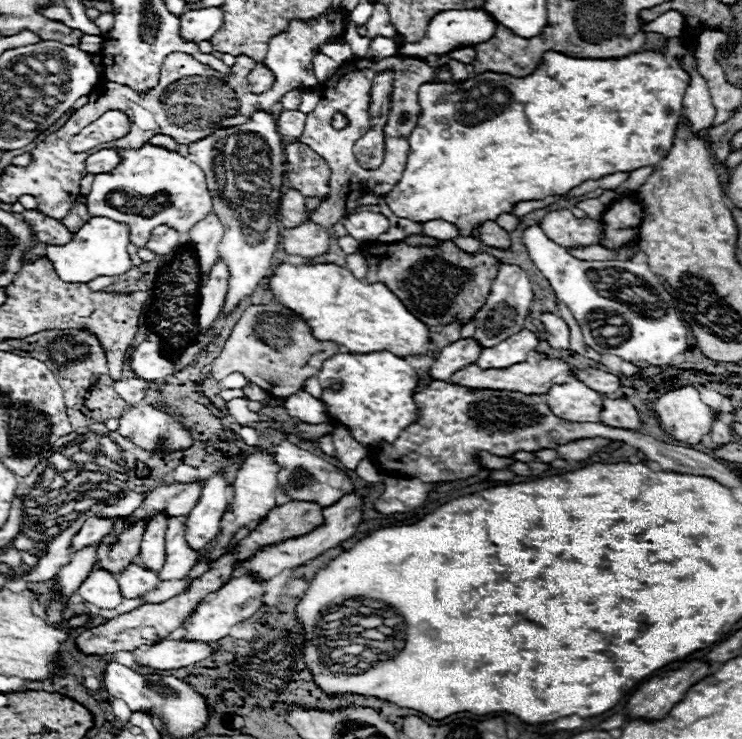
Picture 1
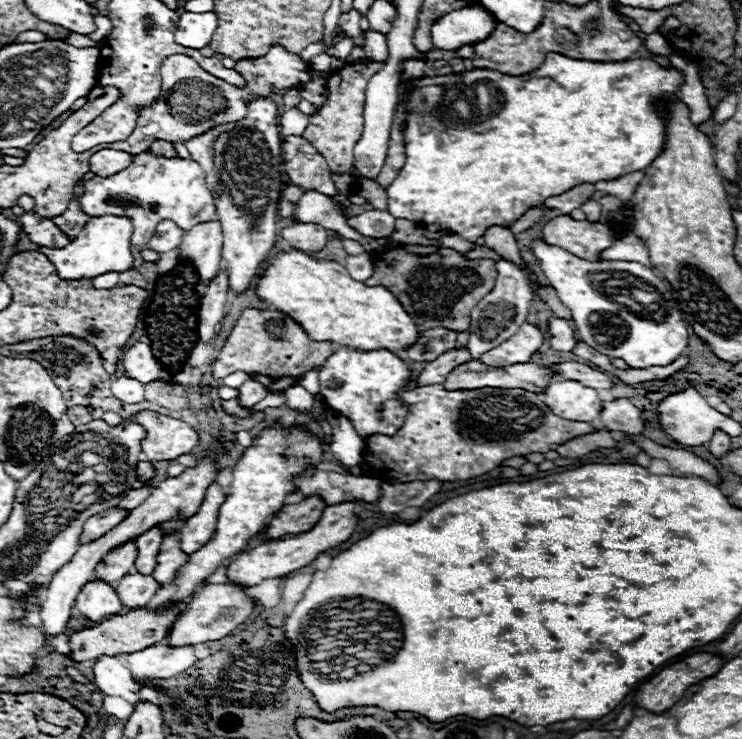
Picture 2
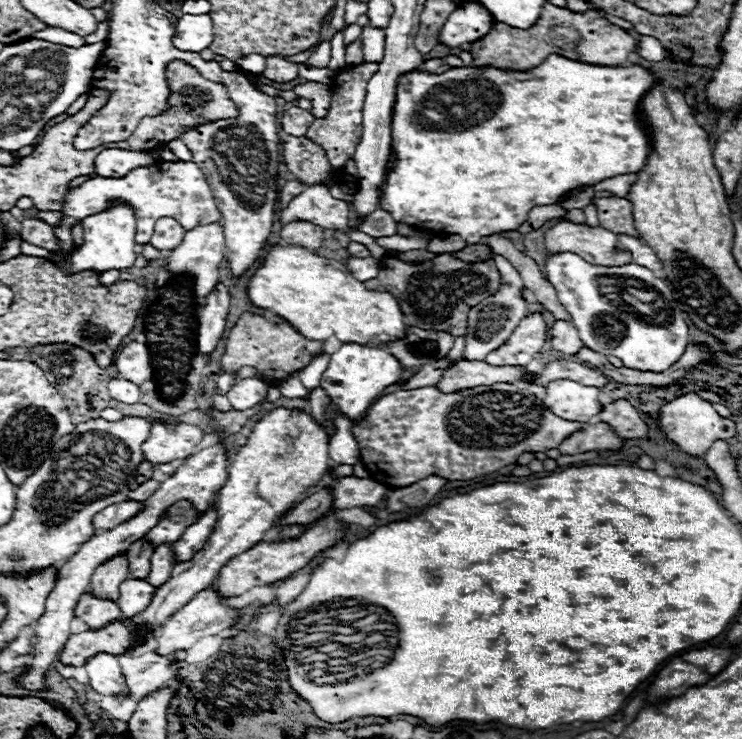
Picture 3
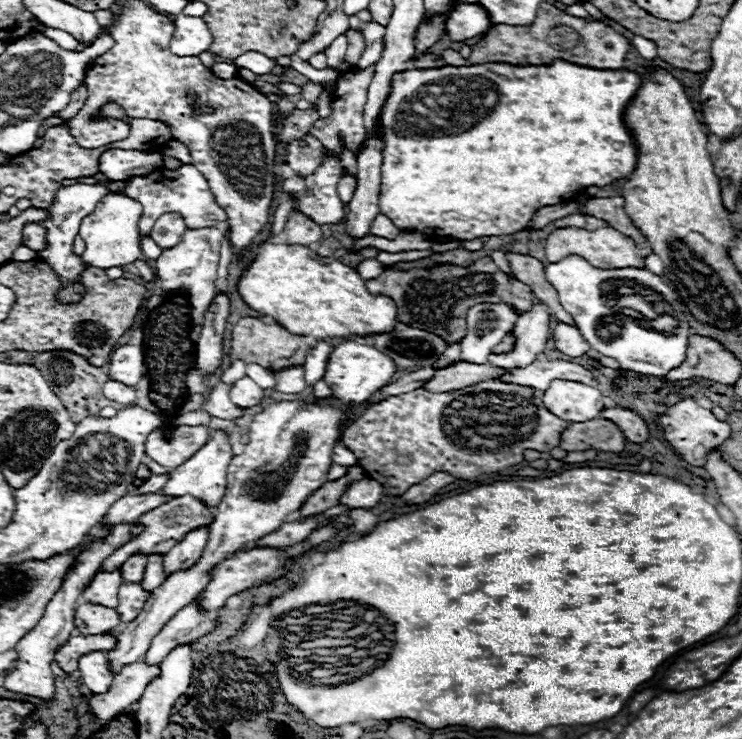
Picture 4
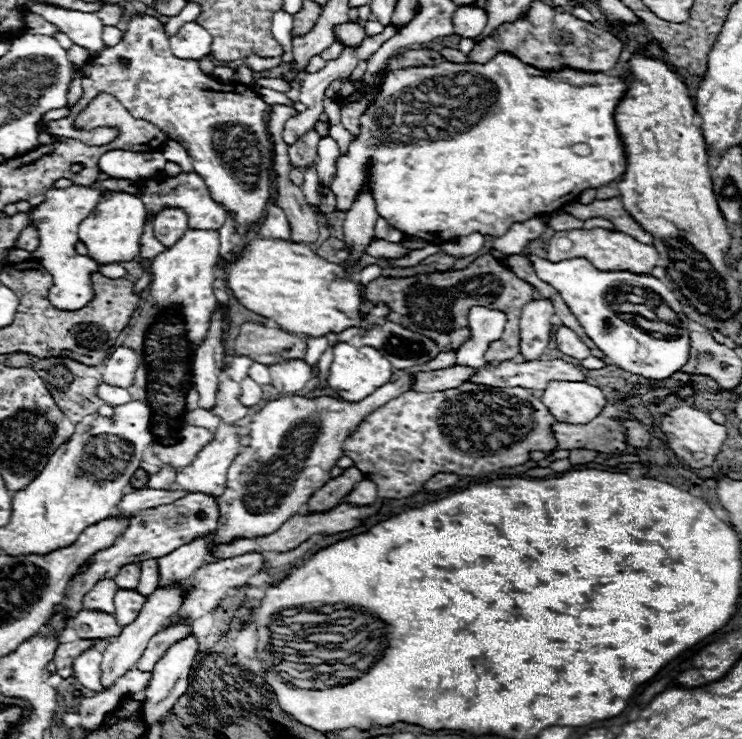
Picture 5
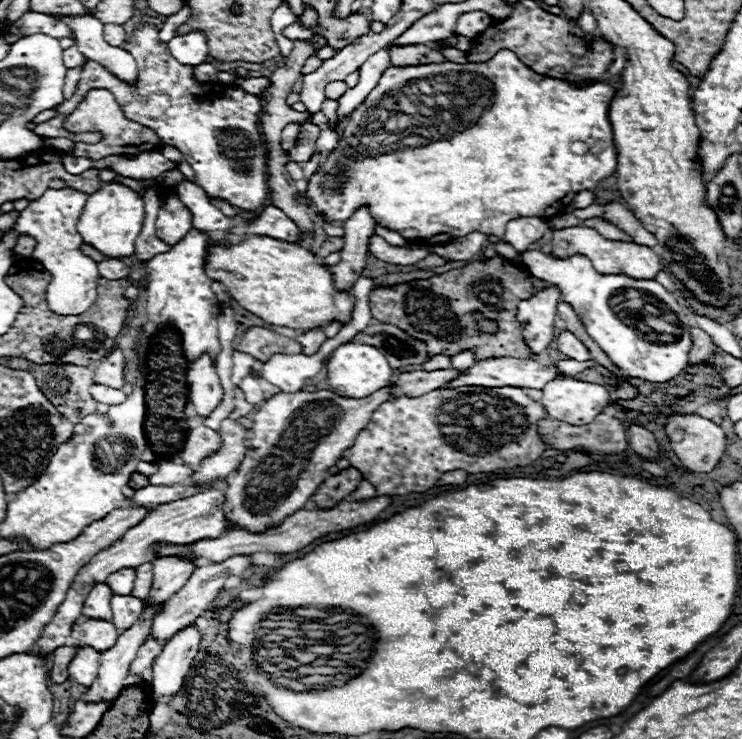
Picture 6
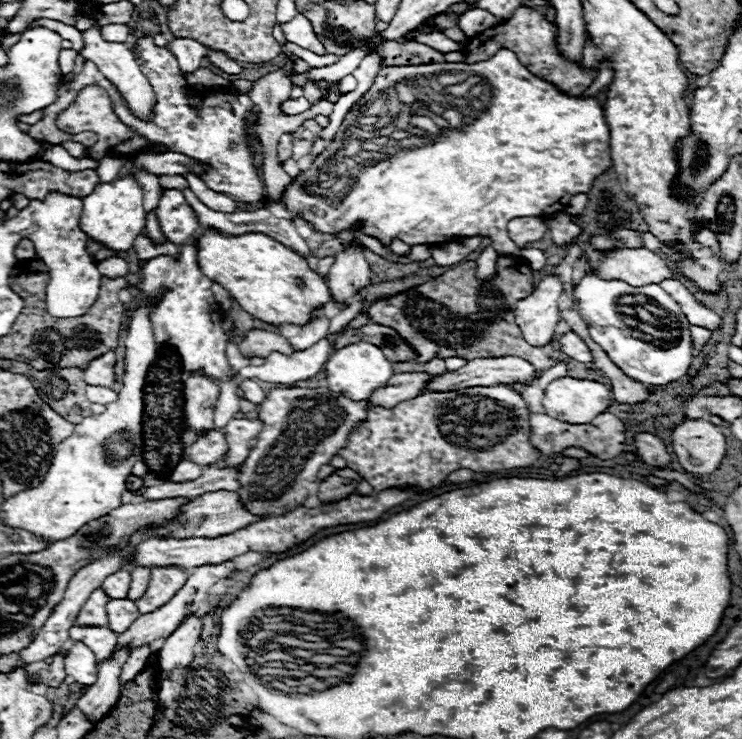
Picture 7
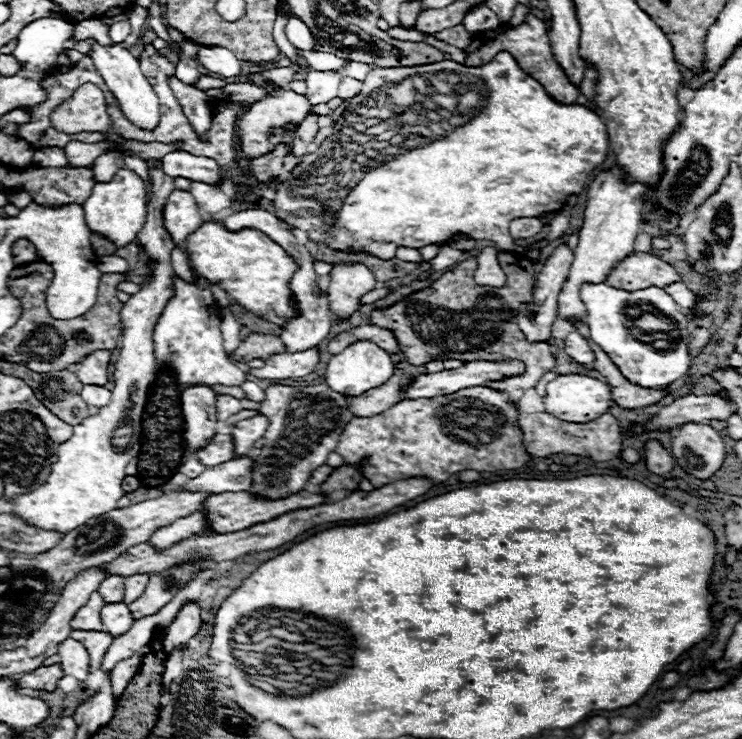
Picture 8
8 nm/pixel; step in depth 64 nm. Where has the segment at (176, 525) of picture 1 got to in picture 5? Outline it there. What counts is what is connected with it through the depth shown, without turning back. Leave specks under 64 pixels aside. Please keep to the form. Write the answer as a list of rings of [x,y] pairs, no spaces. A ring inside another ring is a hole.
[[[150,558],[150,560],[144,560],[142,562],[142,574],[140,574],[140,582],[136,586],[136,590],[140,594],[146,594],[150,596],[156,588],[158,588],[158,560],[156,558]]]

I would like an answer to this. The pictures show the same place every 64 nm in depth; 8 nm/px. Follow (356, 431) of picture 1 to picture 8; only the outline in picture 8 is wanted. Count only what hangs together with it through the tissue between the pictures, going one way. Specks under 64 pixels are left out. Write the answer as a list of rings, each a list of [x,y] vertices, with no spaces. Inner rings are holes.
[[[360,340],[354,342],[352,346],[344,348],[342,352],[334,354],[328,360],[328,368],[326,368],[326,386],[334,392],[340,392],[344,396],[362,396],[364,392],[368,392],[370,388],[378,388],[382,386],[390,376],[394,374],[394,364],[388,352],[384,352],[380,346],[376,346],[374,342],[368,340]]]

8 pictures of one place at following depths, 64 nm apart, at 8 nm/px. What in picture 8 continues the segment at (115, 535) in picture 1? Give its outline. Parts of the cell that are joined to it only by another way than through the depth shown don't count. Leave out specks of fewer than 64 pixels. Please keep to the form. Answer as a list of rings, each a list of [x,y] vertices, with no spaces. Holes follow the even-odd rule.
[[[98,592],[90,594],[90,600],[86,602],[86,606],[82,606],[82,610],[78,610],[70,626],[74,630],[104,630],[104,624],[100,620],[100,610],[104,604],[106,602],[102,602],[102,596]]]

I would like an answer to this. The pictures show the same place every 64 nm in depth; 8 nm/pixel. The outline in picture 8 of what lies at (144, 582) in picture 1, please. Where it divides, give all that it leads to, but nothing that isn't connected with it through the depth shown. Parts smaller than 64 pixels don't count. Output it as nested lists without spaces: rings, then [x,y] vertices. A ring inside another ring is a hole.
[[[114,602],[114,604],[106,604],[102,608],[102,620],[104,620],[104,630],[118,636],[118,634],[124,634],[134,618],[132,618],[132,612],[128,608],[128,604],[124,602]]]

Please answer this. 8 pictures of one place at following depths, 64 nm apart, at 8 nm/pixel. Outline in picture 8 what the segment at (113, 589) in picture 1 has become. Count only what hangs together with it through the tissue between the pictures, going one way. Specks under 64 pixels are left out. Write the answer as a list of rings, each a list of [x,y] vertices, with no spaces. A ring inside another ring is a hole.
[[[72,630],[70,636],[82,642],[90,650],[90,672],[100,668],[102,654],[106,654],[106,650],[110,648],[110,642],[114,640],[108,632],[100,632],[100,630]]]

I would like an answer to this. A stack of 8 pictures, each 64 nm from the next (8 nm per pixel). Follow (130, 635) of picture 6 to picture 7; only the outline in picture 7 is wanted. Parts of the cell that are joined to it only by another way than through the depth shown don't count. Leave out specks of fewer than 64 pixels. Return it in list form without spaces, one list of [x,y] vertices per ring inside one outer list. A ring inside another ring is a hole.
[[[120,648],[114,650],[108,658],[104,658],[100,662],[100,672],[98,672],[98,680],[88,688],[86,694],[82,694],[82,698],[76,702],[82,710],[86,710],[86,714],[90,714],[94,720],[104,718],[114,706],[116,700],[120,696],[120,674],[122,674],[122,666],[126,664],[126,660],[130,658],[132,650],[128,648]]]

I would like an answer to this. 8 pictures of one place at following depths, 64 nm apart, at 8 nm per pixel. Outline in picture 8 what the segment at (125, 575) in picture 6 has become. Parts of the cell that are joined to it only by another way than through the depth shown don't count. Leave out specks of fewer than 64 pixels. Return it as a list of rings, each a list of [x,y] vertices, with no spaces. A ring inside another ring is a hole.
[[[108,576],[98,588],[104,602],[120,602],[124,598],[124,582],[124,576]]]

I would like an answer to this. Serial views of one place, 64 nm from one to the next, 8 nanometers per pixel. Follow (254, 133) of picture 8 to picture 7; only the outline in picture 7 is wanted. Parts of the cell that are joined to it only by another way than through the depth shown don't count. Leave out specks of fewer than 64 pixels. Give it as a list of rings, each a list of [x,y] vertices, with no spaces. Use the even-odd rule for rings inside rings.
[[[288,98],[288,100],[282,104],[282,110],[284,110],[286,114],[302,114],[302,112],[306,112],[310,106],[312,106],[312,104],[310,104],[306,98],[296,98],[296,100]]]

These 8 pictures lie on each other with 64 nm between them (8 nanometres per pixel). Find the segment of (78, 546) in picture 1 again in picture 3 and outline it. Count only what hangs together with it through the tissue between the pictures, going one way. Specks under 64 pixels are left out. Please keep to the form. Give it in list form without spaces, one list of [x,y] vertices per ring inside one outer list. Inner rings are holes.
[[[120,502],[120,504],[108,506],[106,510],[102,510],[94,516],[94,530],[96,532],[110,530],[110,528],[130,520],[130,516],[138,514],[140,506],[142,506],[142,502]]]

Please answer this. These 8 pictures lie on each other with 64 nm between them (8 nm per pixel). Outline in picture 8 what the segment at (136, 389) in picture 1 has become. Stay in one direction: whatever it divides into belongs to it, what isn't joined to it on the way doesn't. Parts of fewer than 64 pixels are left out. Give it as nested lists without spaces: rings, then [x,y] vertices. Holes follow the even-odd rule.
[[[84,384],[80,394],[82,394],[84,402],[88,402],[90,406],[98,406],[98,408],[106,406],[112,400],[112,392],[108,388],[96,386],[96,384]]]

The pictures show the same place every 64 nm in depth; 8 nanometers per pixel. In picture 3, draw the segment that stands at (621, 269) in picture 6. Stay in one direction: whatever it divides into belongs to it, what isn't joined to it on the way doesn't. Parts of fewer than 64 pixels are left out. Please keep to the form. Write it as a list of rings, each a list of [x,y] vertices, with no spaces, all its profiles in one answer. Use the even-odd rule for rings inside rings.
[[[560,220],[544,234],[548,252],[574,252],[590,264],[614,266],[632,262],[630,252],[616,252],[616,234],[602,226],[590,228],[586,224],[574,224]]]

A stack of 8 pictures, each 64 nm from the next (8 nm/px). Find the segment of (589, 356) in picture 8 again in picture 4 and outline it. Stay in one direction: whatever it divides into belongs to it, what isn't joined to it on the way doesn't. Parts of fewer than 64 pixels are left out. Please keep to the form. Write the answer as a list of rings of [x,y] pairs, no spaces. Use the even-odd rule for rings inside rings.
[[[558,322],[554,332],[552,332],[552,338],[554,338],[554,346],[558,352],[562,354],[568,354],[568,356],[582,356],[584,352],[590,350],[590,346],[582,340],[580,332],[574,328],[574,326],[568,326],[564,322]]]

